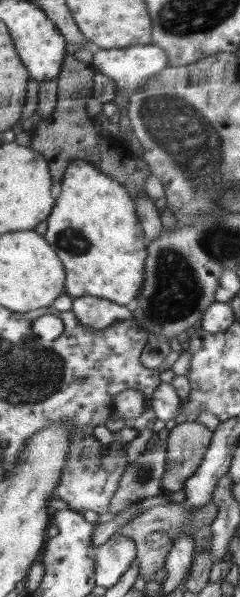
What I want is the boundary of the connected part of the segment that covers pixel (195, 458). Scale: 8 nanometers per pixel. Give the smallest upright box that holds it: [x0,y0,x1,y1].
[162,418,213,493]

